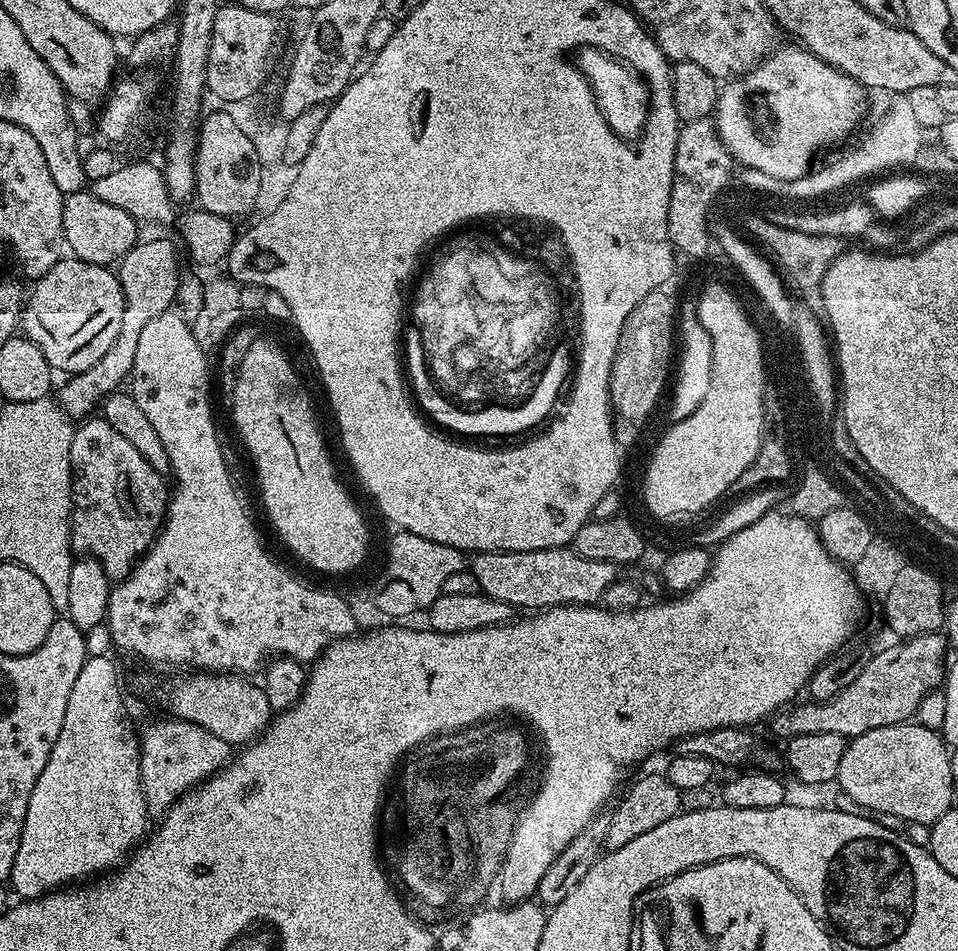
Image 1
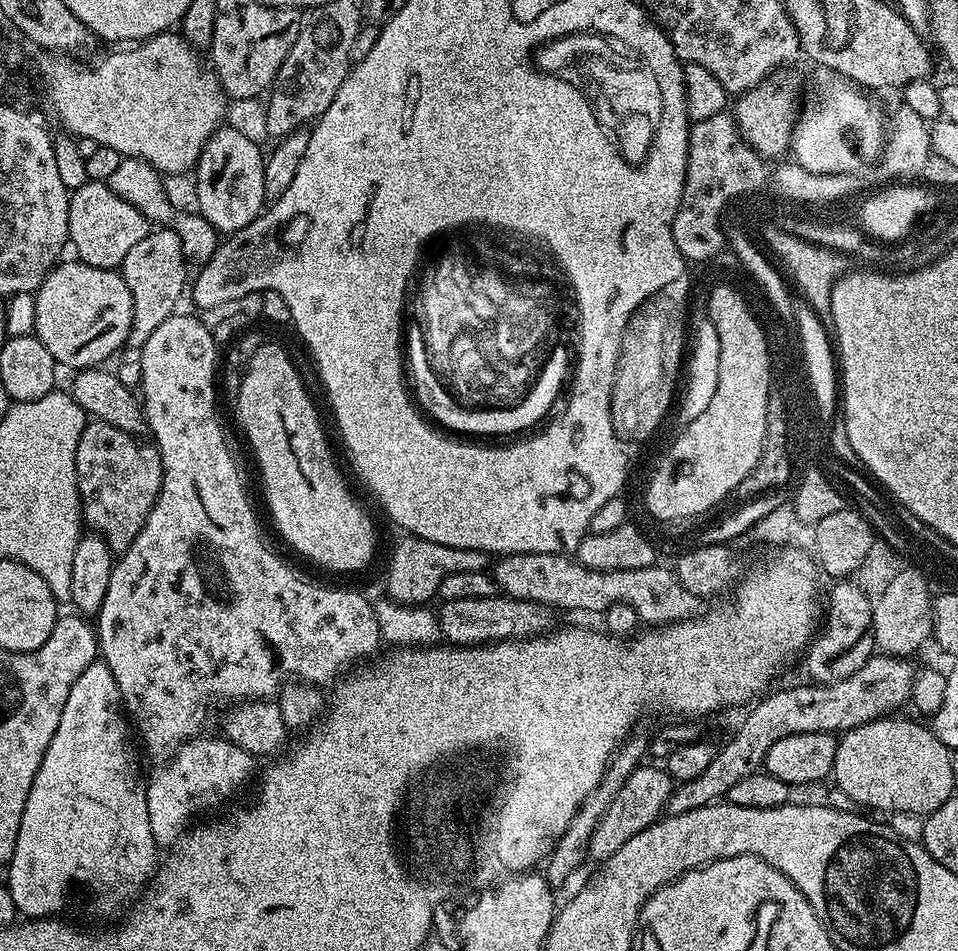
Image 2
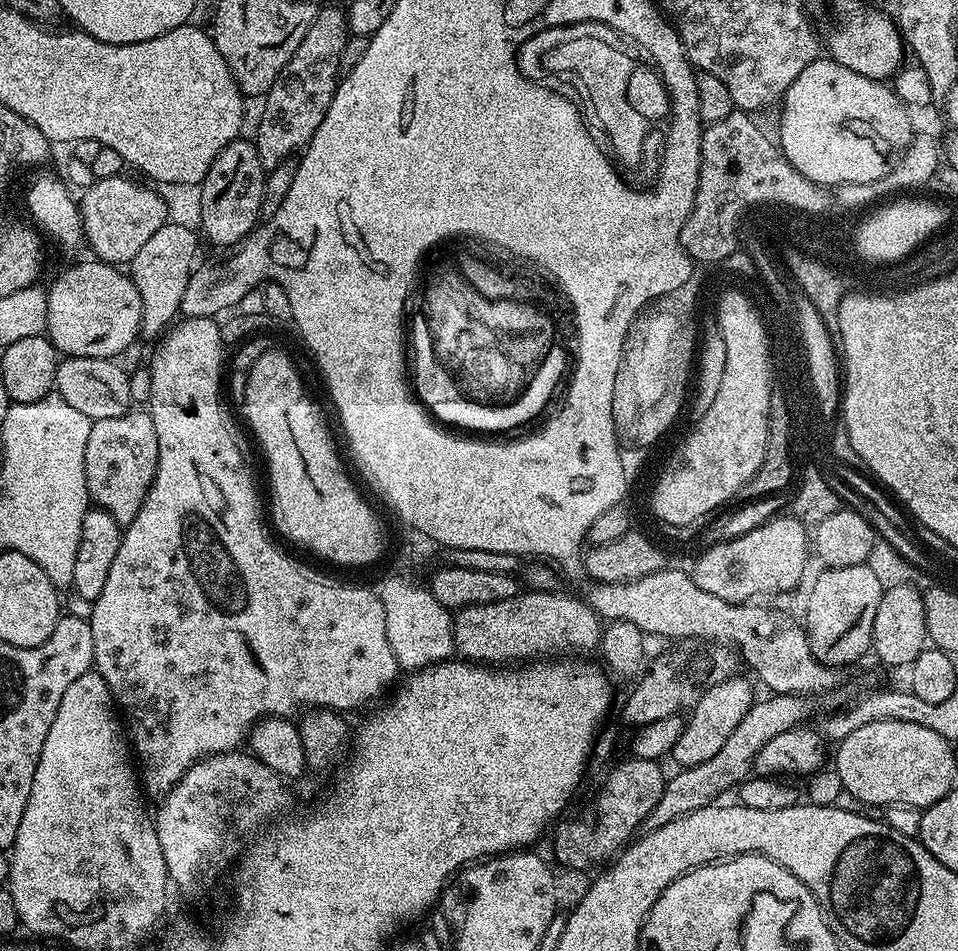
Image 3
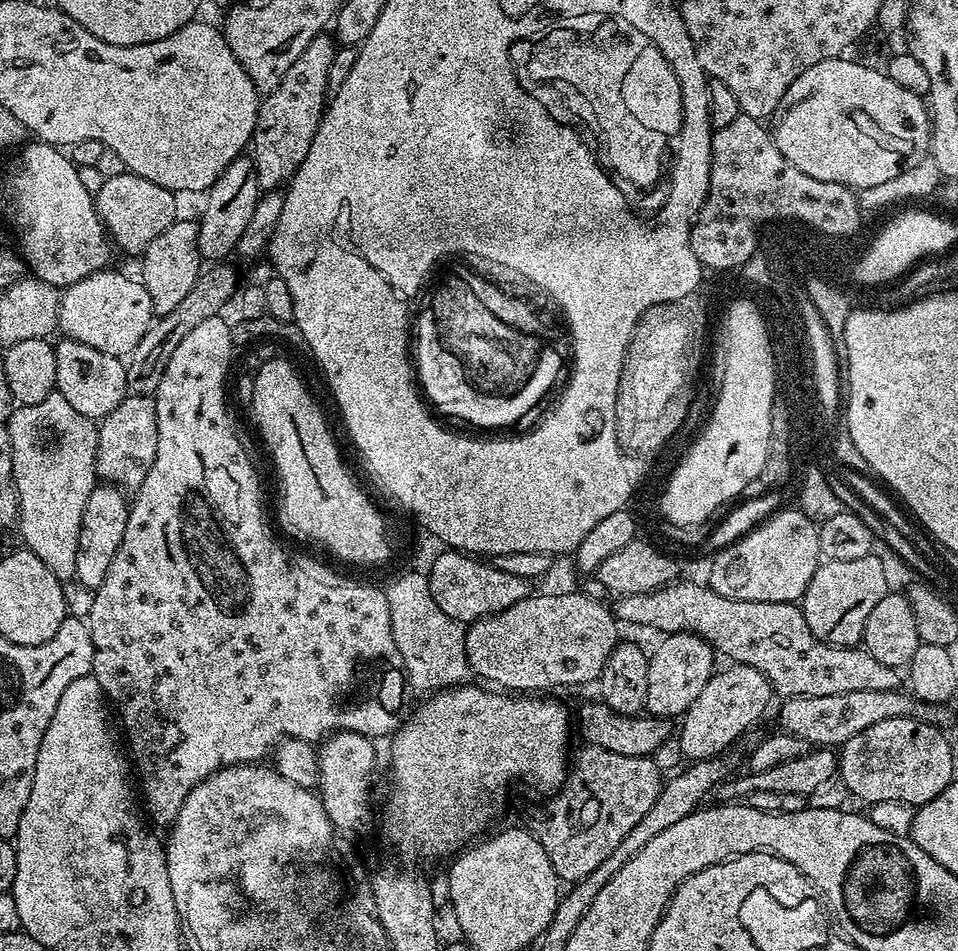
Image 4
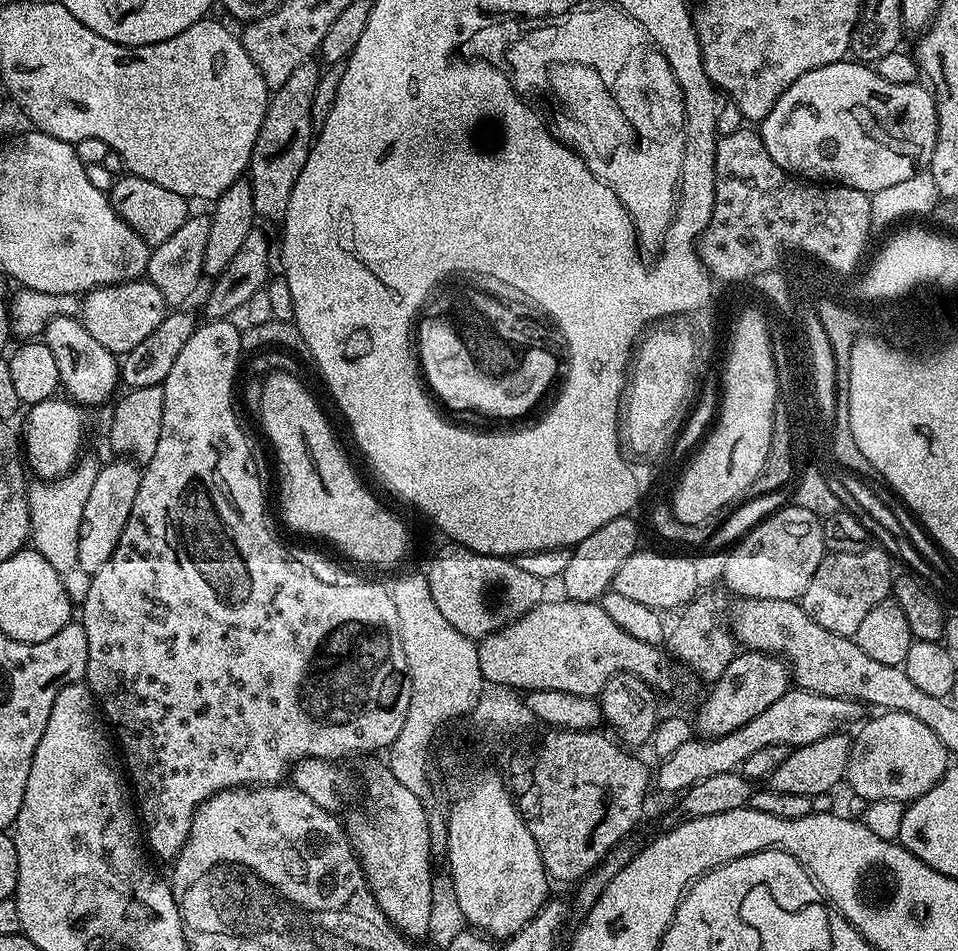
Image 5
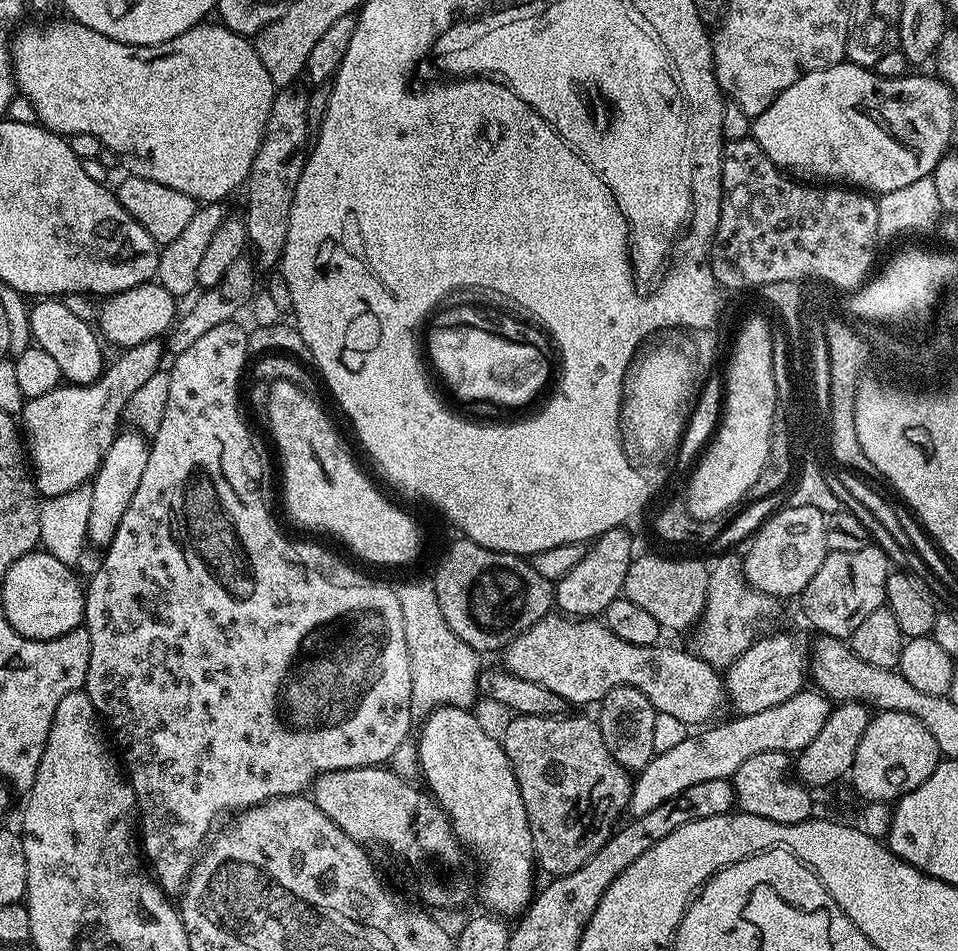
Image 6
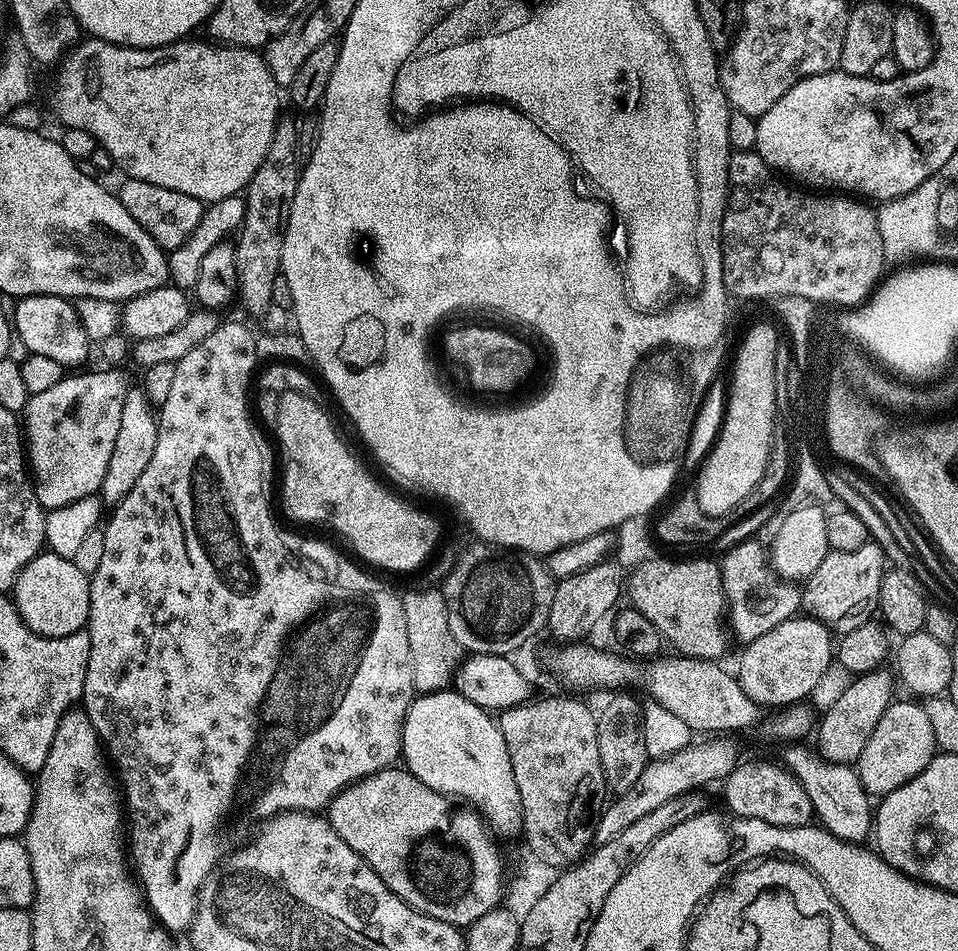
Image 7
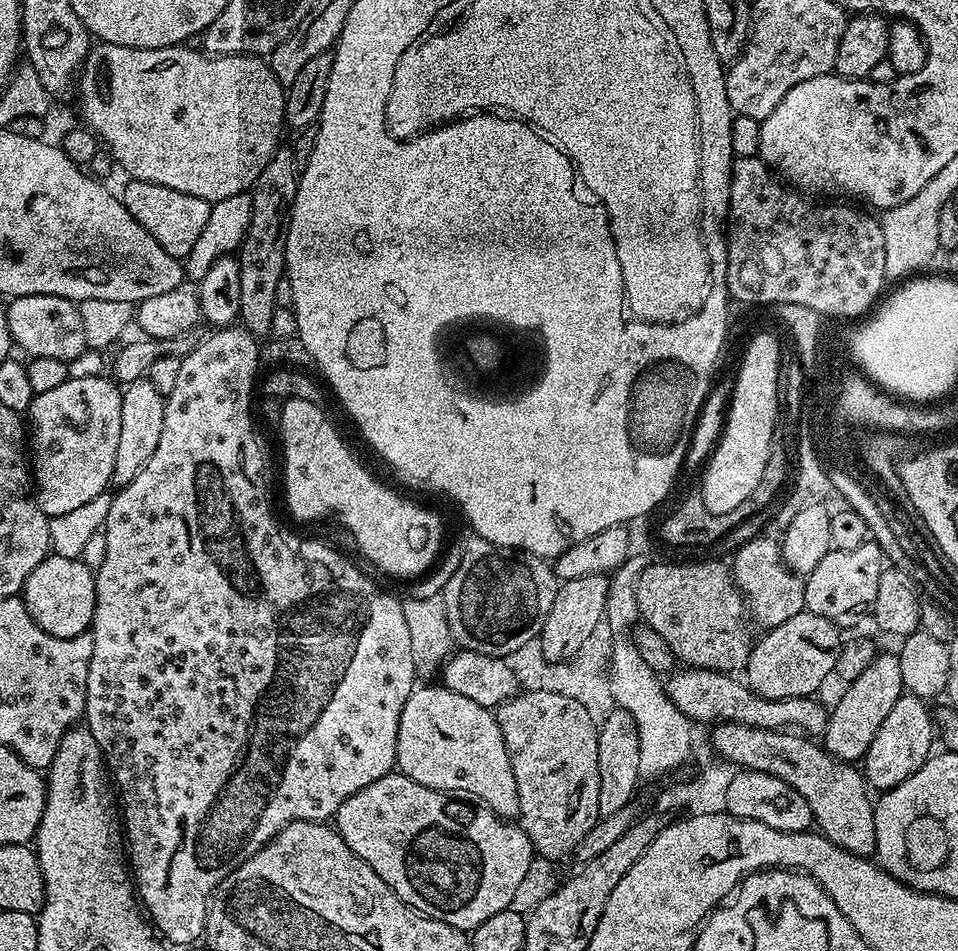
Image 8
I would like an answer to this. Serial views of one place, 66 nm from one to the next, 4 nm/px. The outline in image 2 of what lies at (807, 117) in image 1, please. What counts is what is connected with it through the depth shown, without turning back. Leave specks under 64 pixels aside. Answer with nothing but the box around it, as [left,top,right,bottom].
[734,74,802,158]

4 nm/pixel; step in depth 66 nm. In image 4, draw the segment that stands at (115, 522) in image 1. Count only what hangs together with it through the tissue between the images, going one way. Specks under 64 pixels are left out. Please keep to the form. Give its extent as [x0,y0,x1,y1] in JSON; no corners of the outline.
[96,395,158,490]

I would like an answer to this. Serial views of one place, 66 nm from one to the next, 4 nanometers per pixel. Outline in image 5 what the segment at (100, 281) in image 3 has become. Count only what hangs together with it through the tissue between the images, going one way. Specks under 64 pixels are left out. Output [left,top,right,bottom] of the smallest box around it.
[79,280,166,354]

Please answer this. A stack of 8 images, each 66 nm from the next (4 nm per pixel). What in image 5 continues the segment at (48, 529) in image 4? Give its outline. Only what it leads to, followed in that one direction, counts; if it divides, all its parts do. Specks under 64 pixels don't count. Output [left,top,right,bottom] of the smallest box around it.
[28,454,101,574]

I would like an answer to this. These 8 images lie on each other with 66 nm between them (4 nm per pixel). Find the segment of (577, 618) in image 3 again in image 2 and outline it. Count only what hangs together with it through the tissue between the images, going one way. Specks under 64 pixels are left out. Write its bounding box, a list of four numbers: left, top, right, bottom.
[436,594,554,646]

